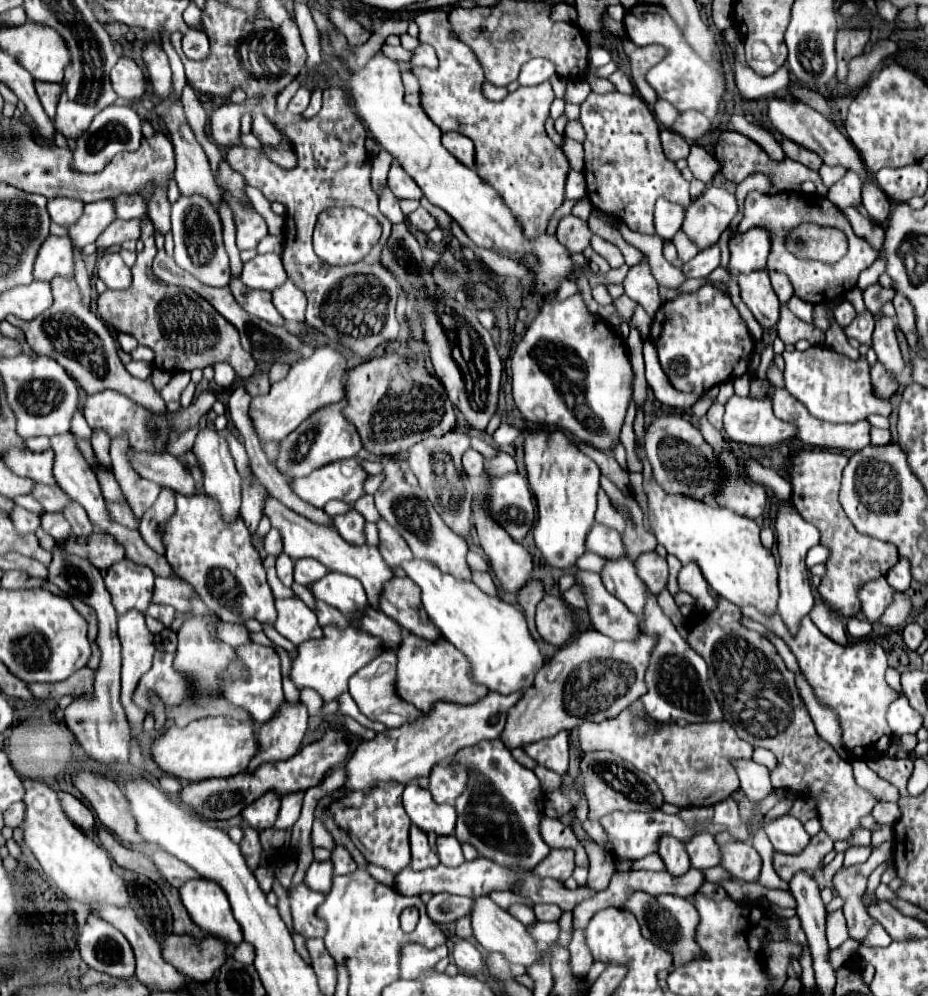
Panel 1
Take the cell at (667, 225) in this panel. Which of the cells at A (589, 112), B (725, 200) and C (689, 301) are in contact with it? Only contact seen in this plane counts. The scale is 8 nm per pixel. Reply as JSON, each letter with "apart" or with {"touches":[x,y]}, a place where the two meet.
{"A":{"touches":[654,207]},"B":{"touches":[682,219]},"C":"apart"}

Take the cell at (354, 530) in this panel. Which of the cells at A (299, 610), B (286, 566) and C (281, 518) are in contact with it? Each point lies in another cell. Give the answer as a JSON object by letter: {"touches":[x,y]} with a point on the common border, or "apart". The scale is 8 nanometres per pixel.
{"A":"apart","B":"apart","C":{"touches":[346,539]}}

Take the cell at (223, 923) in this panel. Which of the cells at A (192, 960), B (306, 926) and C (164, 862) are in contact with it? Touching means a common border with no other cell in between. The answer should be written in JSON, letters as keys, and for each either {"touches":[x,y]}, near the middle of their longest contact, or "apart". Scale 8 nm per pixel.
{"A":{"touches":[217,939]},"B":"apart","C":{"touches":[189,880]}}

